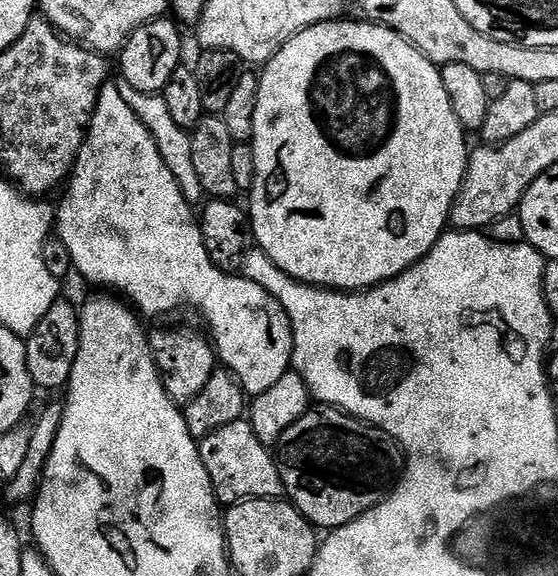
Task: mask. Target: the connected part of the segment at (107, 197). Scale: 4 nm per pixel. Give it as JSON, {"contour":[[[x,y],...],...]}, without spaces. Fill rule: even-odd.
{"contour":[[[107,83],[99,91],[93,118],[85,132],[85,142],[81,144],[73,171],[67,178],[61,206],[58,204],[55,209],[56,236],[67,247],[75,273],[93,285],[102,285],[105,288],[102,290],[123,295],[142,318],[165,317],[185,304],[202,313],[209,324],[207,333],[217,350],[220,364],[240,381],[241,388],[250,398],[257,397],[290,372],[293,328],[287,311],[271,294],[263,291],[259,283],[215,267],[211,255],[207,255],[201,226],[195,220],[194,206],[181,194],[175,175],[171,175],[167,163],[163,163],[163,155],[159,155],[151,131],[147,131],[139,115],[127,107],[121,85],[113,84]]]}

